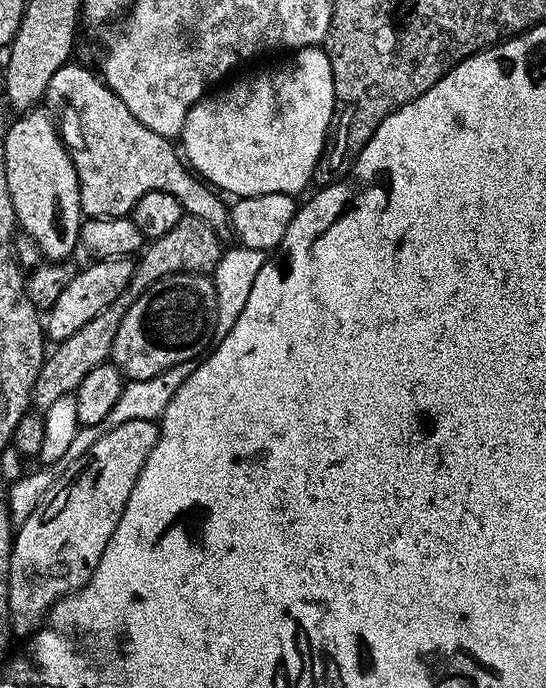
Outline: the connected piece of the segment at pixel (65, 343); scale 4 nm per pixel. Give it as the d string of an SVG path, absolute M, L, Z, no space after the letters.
M186 214L180 219L178 226L174 226L174 230L151 241L139 253L140 261L134 264L131 269L128 284L125 285L124 292L115 300L115 306L109 306L100 315L90 318L90 322L86 322L86 326L82 326L77 332L70 334L70 338L59 341L53 347L56 348L53 352L51 349L50 355L40 368L36 385L32 391L35 407L40 407L37 409L47 410L50 406L54 406L54 402L58 402L58 398L75 393L82 378L86 378L86 374L90 374L90 370L94 370L111 357L114 334L118 334L120 325L121 310L129 308L133 300L140 293L146 291L152 283L159 280L161 276L172 276L175 272L204 274L209 271L208 252L206 249L200 248L200 231L202 231L200 219Z

